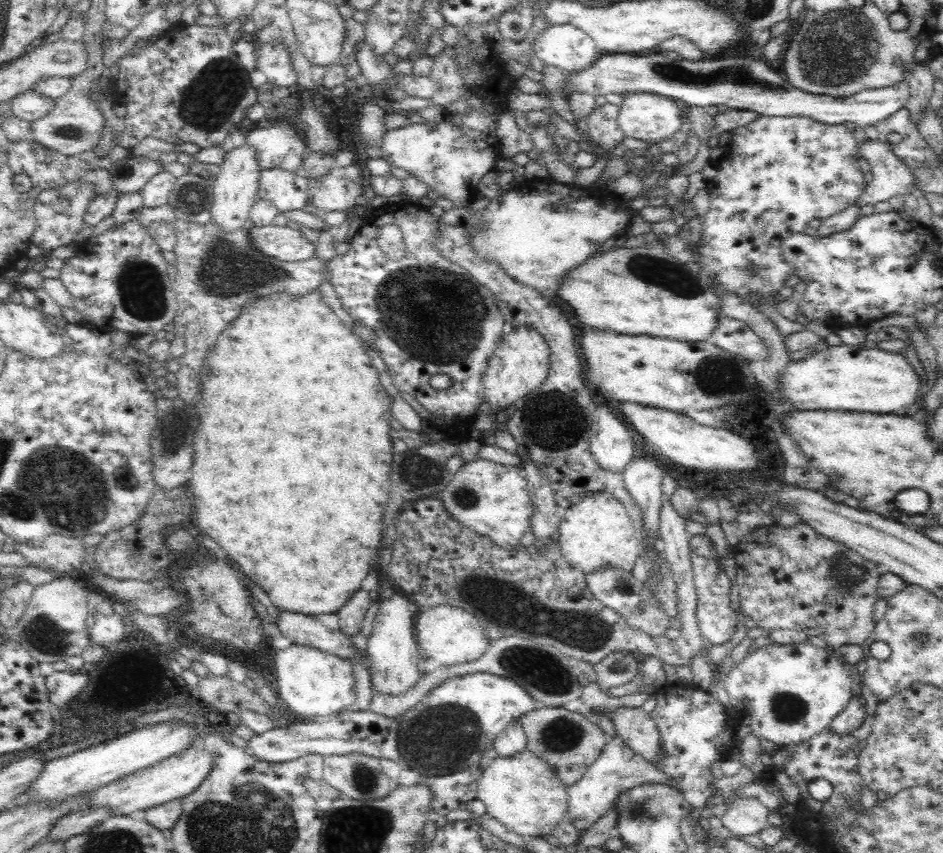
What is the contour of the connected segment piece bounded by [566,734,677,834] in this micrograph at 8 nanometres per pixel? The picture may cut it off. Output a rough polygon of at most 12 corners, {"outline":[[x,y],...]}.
{"outline":[[617,734],[567,787],[566,819],[582,834],[621,792],[649,782],[677,789]]}

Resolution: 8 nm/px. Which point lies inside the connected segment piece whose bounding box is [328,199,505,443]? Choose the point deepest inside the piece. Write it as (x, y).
(427, 320)

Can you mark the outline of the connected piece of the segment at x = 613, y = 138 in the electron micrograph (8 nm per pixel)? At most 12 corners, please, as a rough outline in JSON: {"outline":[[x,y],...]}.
{"outline":[[618,105],[597,106],[588,116],[595,145],[613,150],[624,138]]}

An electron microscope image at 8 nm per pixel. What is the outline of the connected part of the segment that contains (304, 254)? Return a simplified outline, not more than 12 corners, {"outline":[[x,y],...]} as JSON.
{"outline":[[286,226],[248,228],[262,254],[286,262],[308,260],[315,245]]}

